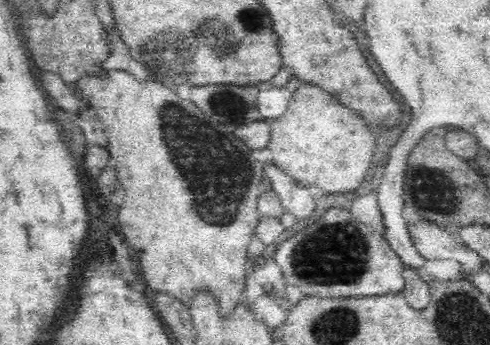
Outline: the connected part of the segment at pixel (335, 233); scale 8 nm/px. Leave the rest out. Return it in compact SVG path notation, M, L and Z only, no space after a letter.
M341 207L328 210L324 217L308 225L277 247L274 255L287 285L298 287L304 296L324 298L380 297L396 295L404 291L405 266L398 258L389 241L382 239L372 226L361 224L350 212Z

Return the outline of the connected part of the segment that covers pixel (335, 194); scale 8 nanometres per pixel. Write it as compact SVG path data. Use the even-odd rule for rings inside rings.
M302 84L293 94L286 112L270 122L267 149L272 153L273 166L314 193L340 200L353 198L368 178L375 151L372 144L377 137L326 91Z

